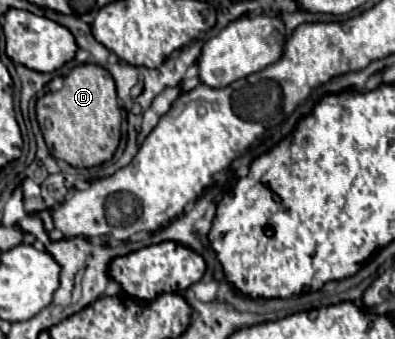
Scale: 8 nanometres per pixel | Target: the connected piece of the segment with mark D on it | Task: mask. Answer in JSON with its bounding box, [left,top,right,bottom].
[36,65,120,167]

